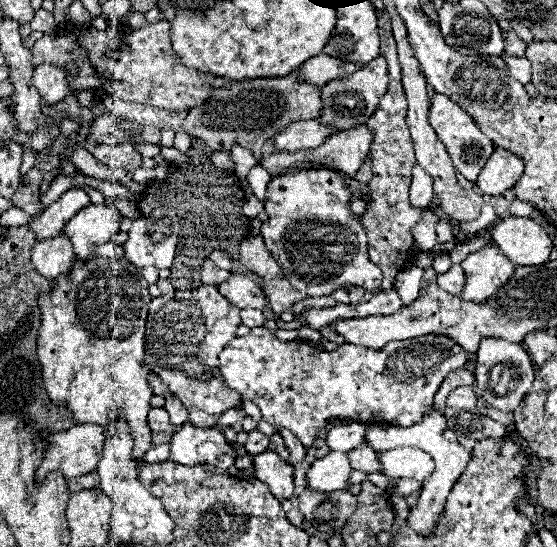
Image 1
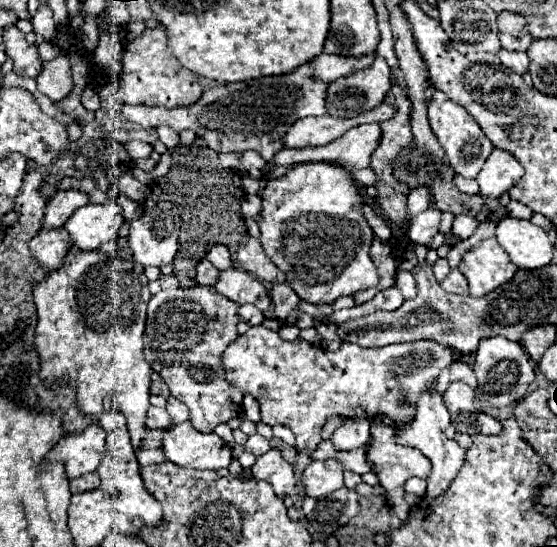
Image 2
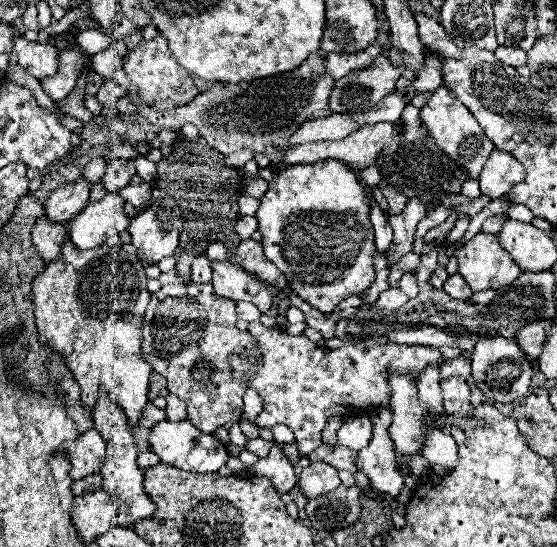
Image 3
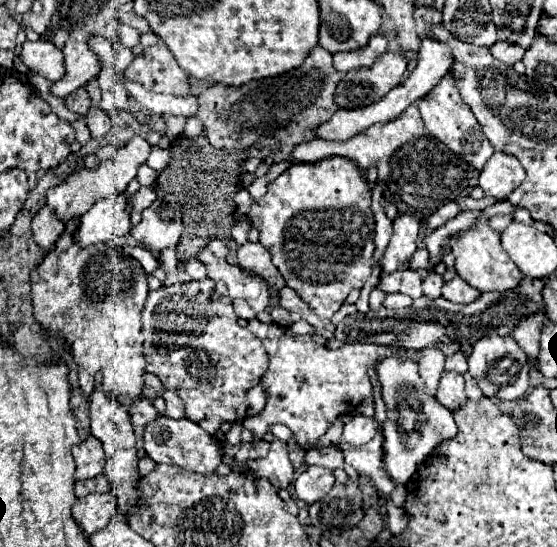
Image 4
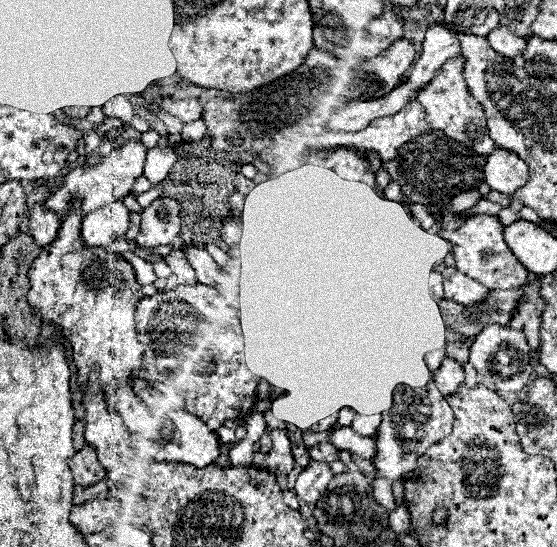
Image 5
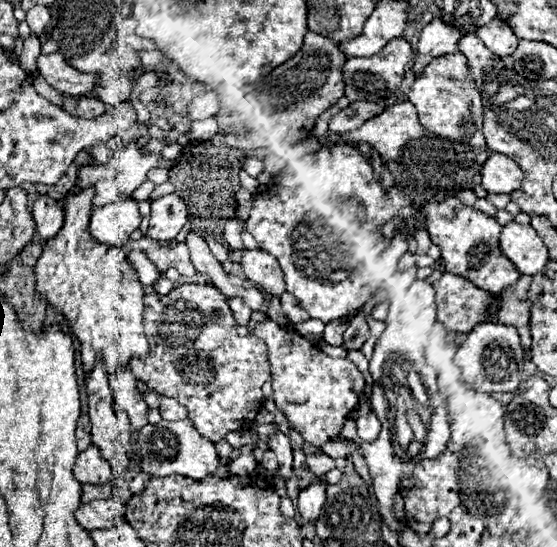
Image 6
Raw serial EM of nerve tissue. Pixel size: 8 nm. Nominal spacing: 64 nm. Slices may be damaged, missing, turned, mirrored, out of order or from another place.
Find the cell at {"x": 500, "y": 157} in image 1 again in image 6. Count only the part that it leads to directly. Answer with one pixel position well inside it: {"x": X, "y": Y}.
{"x": 501, "y": 176}

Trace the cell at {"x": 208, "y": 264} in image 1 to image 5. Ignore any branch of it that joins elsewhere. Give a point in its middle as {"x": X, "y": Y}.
{"x": 185, "y": 273}

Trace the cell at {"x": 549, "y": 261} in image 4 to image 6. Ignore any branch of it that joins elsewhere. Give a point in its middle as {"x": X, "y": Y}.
{"x": 520, "y": 243}

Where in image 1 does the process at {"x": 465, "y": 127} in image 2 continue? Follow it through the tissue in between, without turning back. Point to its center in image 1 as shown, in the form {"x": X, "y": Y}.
{"x": 469, "y": 148}

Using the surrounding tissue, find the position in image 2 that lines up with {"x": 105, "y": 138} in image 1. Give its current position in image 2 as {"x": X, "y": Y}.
{"x": 105, "y": 138}

